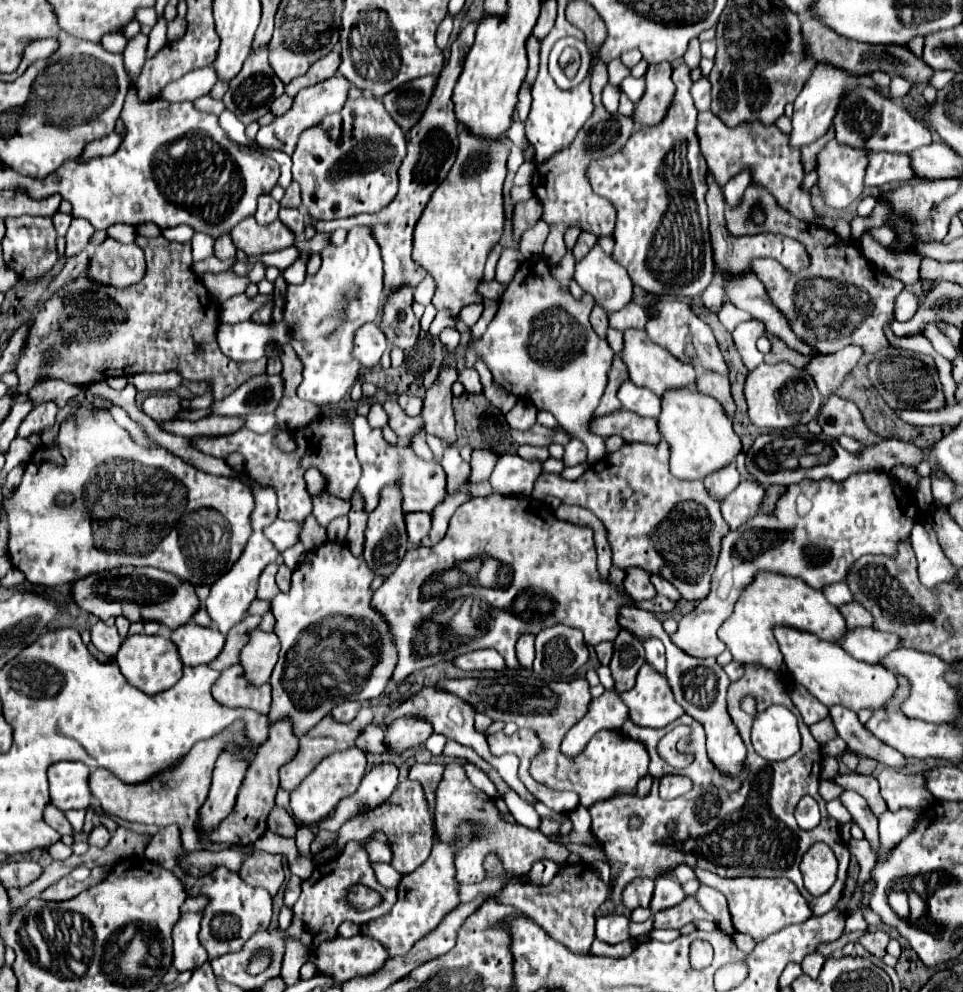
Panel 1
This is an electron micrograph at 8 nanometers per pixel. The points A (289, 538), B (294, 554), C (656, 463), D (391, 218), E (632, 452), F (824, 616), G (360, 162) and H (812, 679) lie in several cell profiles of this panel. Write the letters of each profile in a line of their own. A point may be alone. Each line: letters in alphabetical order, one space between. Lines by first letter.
A
B
C E
D
F
G
H

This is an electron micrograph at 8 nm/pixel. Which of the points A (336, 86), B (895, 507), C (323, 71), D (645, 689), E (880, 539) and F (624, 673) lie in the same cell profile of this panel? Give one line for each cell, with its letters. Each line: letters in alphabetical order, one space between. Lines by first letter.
A
B E
C
D
F

